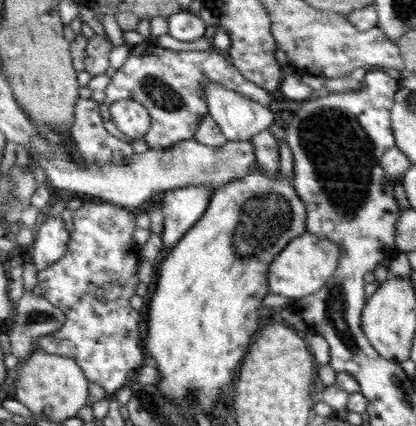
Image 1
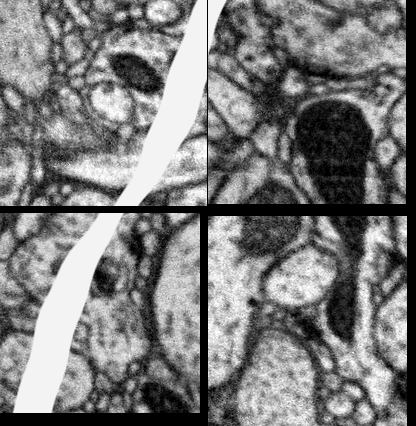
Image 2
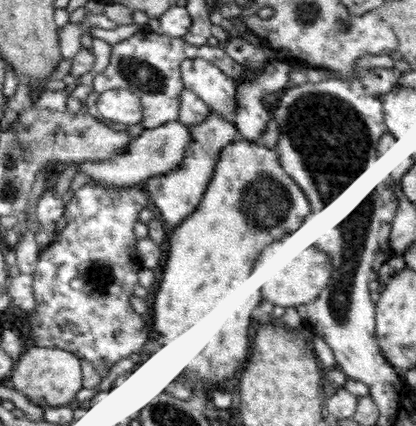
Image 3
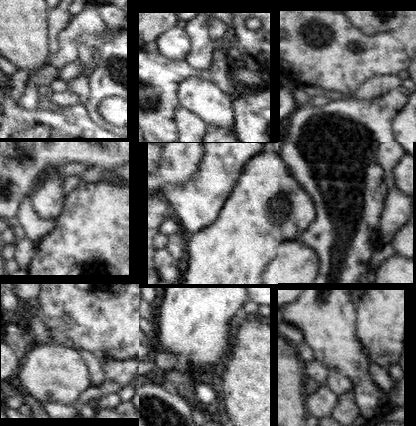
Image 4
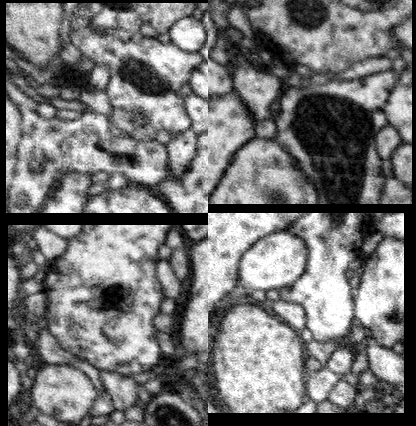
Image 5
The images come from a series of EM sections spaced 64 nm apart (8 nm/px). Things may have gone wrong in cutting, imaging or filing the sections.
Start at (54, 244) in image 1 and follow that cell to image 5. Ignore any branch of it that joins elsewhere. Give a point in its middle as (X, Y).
(66, 205)

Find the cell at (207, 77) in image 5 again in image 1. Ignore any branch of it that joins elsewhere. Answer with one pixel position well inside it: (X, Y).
(241, 119)

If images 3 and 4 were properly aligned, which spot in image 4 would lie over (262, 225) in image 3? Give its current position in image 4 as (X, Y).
(277, 233)

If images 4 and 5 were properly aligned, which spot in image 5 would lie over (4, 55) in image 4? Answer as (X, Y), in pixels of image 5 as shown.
(22, 62)

